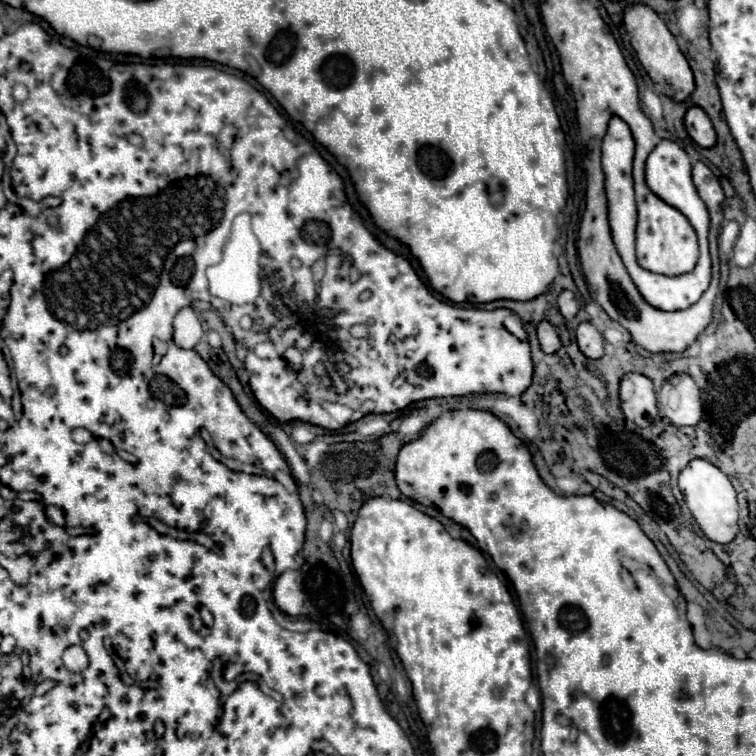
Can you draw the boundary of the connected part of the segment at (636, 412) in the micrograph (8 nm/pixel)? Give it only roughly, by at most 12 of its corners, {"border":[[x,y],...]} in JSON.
{"border":[[624,374],[620,406],[626,420],[644,428],[656,418],[650,378]]}

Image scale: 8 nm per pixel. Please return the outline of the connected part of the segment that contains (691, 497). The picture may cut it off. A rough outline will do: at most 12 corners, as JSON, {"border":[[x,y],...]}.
{"border":[[692,460],[678,488],[700,530],[718,544],[738,534],[728,476]]}

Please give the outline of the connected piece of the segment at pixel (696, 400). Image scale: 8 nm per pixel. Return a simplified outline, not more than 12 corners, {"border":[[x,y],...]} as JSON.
{"border":[[688,374],[664,382],[658,406],[674,426],[702,416],[700,390]]}

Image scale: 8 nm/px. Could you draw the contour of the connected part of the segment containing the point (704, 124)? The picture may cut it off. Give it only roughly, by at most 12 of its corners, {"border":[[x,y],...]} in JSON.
{"border":[[700,106],[684,116],[690,138],[698,146],[712,148],[716,132]]}

